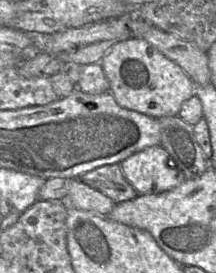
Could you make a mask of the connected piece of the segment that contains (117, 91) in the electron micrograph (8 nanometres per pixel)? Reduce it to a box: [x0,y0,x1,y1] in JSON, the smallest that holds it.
[101,38,196,118]

